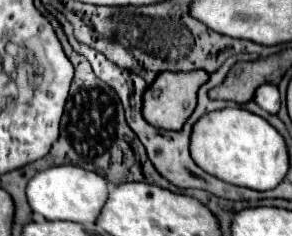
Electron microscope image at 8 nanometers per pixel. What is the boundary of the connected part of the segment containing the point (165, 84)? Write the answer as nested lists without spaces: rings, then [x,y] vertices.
[[[163,71],[143,93],[143,117],[159,129],[179,131],[197,105],[197,89],[209,79],[207,71]]]

